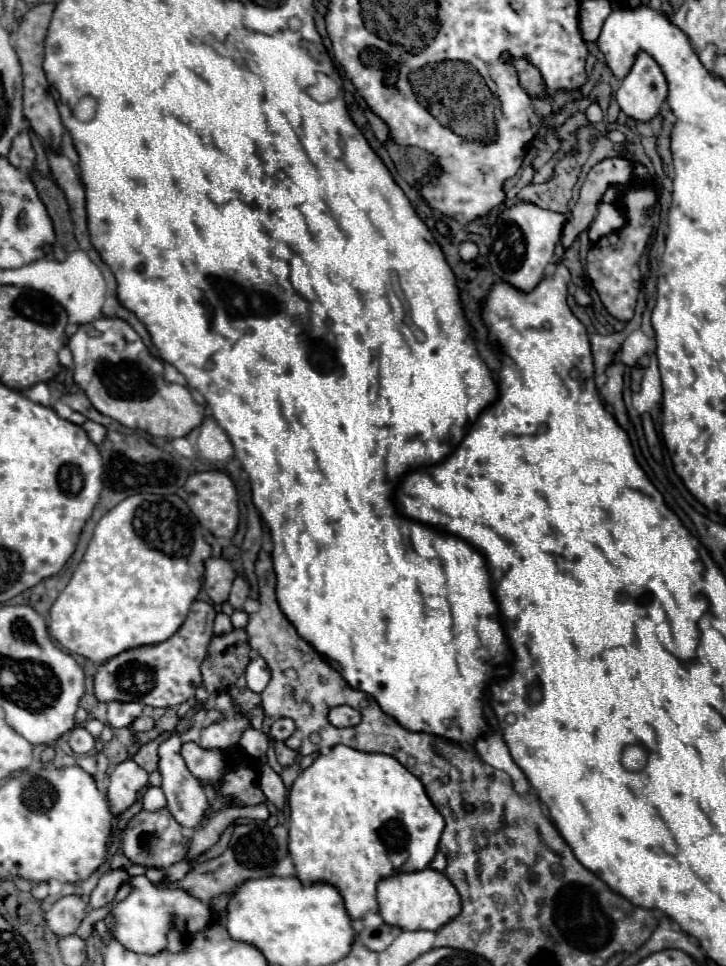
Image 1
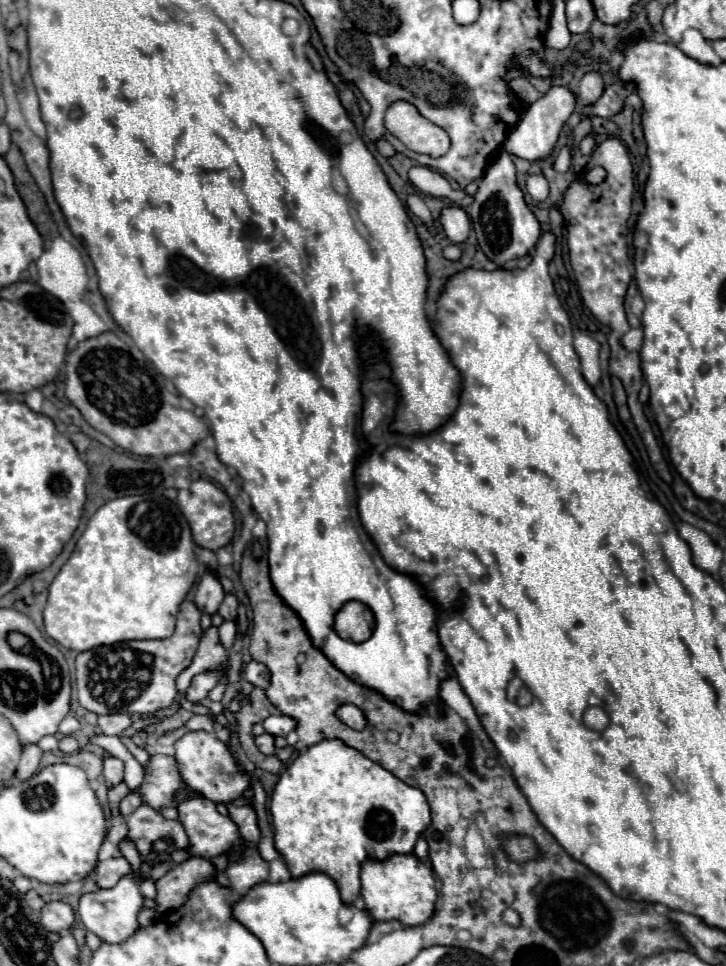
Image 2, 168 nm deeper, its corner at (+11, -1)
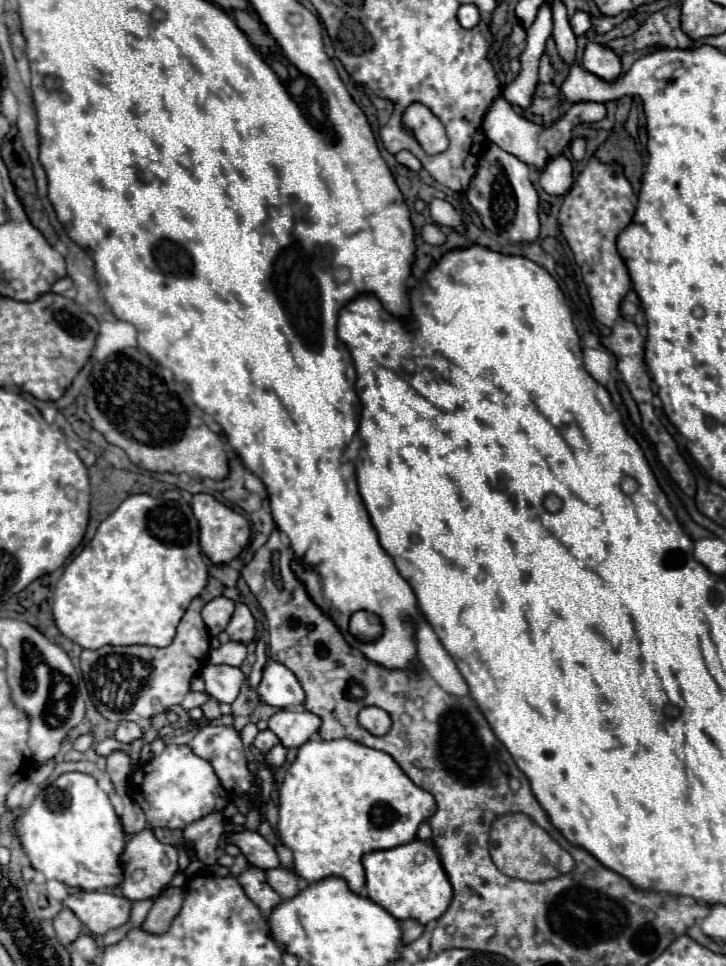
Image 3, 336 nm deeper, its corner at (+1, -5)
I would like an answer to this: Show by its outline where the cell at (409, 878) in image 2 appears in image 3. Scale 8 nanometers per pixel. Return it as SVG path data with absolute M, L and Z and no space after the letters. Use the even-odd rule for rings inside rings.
M412 840L390 850L370 852L362 858L362 864L366 870L368 898L388 910L396 920L414 918L426 926L432 920L438 920L450 906L450 880L446 880L446 872L430 842ZM416 854L424 854L424 862L416 862Z

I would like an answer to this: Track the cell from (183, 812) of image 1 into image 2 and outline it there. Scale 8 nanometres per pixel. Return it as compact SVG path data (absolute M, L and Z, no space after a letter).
M186 790L180 792L178 794L178 814L180 814L180 822L190 838L188 850L194 856L214 858L214 856L226 852L228 848L232 848L232 844L240 844L240 840L242 840L238 826L228 816L222 816L216 810L216 804L212 804L210 800L202 798L202 796L190 796Z

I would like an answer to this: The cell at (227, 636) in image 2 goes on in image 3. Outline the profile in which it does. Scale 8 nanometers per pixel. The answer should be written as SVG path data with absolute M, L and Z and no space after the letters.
M228 640L220 648L212 650L208 654L208 664L228 664L228 666L240 666L246 658L246 646L238 640Z

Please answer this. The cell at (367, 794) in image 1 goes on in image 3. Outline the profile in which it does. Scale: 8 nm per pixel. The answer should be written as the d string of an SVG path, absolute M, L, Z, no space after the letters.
M348 738L330 742L308 740L304 746L300 746L296 760L290 764L284 782L280 784L278 810L278 834L282 844L294 854L294 868L298 876L304 876L308 882L338 876L348 882L352 892L360 894L366 884L362 856L374 850L388 850L412 842L418 826L432 816L432 810L436 810L436 800L430 792L418 788L386 752L366 748Z

